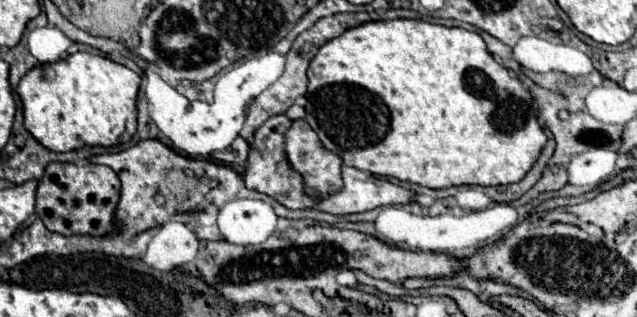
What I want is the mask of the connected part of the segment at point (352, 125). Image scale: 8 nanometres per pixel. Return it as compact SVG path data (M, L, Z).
M387 19L387 21L371 21L357 27L347 29L339 37L329 39L319 47L317 55L309 63L307 71L307 105L305 105L305 121L317 133L323 149L335 153L343 159L345 165L373 173L383 177L395 177L399 181L417 183L429 189L445 189L453 185L509 185L523 179L523 175L531 169L531 163L539 157L547 137L537 123L537 113L533 111L533 97L529 91L523 91L523 85L517 77L513 77L503 65L499 65L493 55L487 51L485 41L479 33L459 29L459 27L443 27L437 23L429 23L423 19Z

